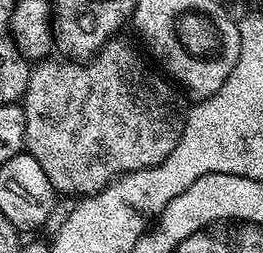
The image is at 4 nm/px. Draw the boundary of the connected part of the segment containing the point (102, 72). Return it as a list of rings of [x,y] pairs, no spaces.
[[[113,39],[108,41],[91,59],[85,61],[80,59],[59,59],[60,61],[45,59],[29,72],[28,86],[22,98],[22,104],[26,111],[24,147],[31,157],[38,159],[38,167],[42,167],[42,171],[46,171],[46,179],[50,179],[52,188],[56,190],[57,194],[73,193],[73,198],[76,199],[93,197],[96,193],[101,193],[117,178],[123,177],[125,173],[133,173],[139,169],[149,169],[155,165],[161,165],[166,159],[166,155],[170,155],[170,151],[174,151],[174,147],[182,135],[186,109],[185,106],[180,106],[179,95],[171,89],[173,86],[155,68],[152,70],[126,42],[120,40]]]

